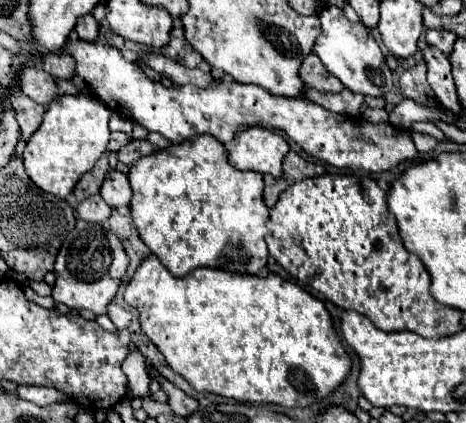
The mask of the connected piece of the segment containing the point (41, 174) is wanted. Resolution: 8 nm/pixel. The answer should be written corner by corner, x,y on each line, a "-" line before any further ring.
88,89
76,97
62,95
60,99
50,103
44,113
42,125
28,139
28,145
22,153
26,173
34,181
34,185
38,185
46,193
66,199
74,191
80,175
90,171
98,157
106,151
110,139
108,117
110,109

